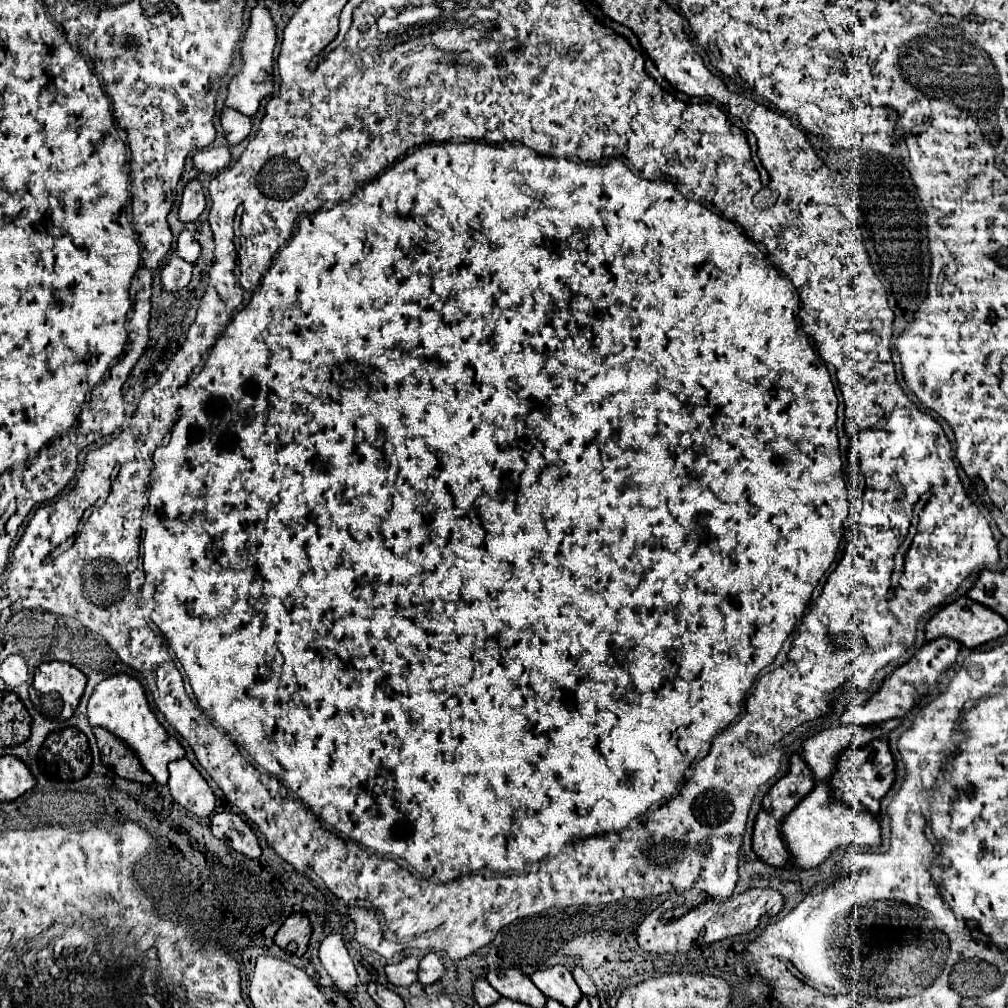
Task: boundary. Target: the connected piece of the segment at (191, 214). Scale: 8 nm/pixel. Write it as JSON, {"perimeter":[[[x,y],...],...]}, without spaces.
{"perimeter":[[[192,180],[186,184],[184,194],[182,194],[182,202],[180,202],[180,220],[182,222],[194,222],[206,208],[206,198],[202,192],[202,184],[198,180]]]}

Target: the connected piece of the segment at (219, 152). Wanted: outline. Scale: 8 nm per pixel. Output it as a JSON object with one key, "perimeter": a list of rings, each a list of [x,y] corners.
{"perimeter":[[[208,148],[194,154],[194,170],[202,174],[214,174],[228,166],[230,150],[228,148]]]}

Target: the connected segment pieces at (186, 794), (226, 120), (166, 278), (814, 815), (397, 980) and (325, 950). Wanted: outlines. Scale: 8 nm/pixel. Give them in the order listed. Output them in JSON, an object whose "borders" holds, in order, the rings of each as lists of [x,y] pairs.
{"borders":[[[[188,758],[174,760],[168,764],[170,778],[168,788],[172,798],[196,816],[212,816],[216,806],[216,796],[202,774],[190,764]]],[[[222,108],[220,122],[222,122],[222,128],[226,132],[226,140],[230,144],[240,144],[252,128],[252,118],[242,116],[240,112],[234,112],[232,108]]],[[[172,254],[160,272],[160,282],[162,282],[164,292],[176,292],[176,290],[188,286],[192,268],[194,268],[192,264],[186,264],[184,260],[178,260],[178,256]]],[[[820,782],[804,800],[786,816],[780,828],[784,842],[790,848],[792,864],[798,868],[814,868],[824,862],[838,846],[860,844],[860,846],[880,846],[880,826],[872,814],[866,810],[856,812],[846,804],[838,804],[824,782]]],[[[408,956],[398,964],[388,964],[384,968],[386,972],[386,980],[394,986],[410,986],[412,982],[416,982],[416,970],[418,970],[418,958]]],[[[330,934],[320,944],[318,956],[320,956],[320,962],[326,968],[328,976],[332,978],[332,984],[344,994],[354,994],[356,992],[356,970],[348,956],[348,950],[342,942],[342,936]]]]}

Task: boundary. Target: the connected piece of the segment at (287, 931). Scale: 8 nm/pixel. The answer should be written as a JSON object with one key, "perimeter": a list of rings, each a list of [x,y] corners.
{"perimeter":[[[292,914],[292,916],[282,924],[282,928],[276,932],[274,942],[276,942],[276,946],[280,946],[282,950],[284,950],[290,942],[296,942],[296,956],[302,956],[302,954],[306,952],[310,934],[312,934],[310,920],[308,920],[304,914]]]}

